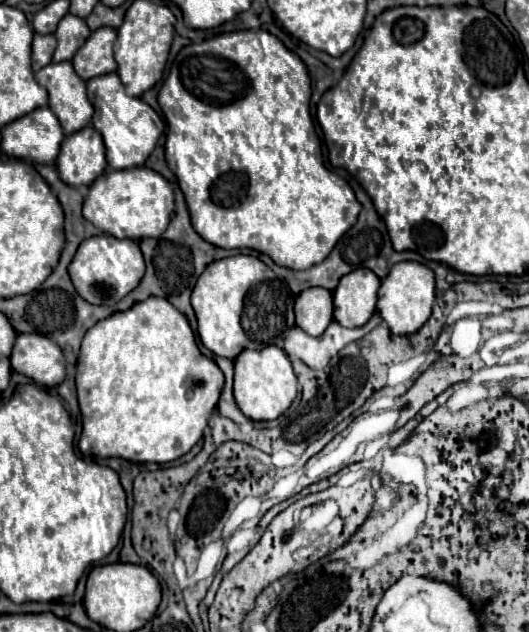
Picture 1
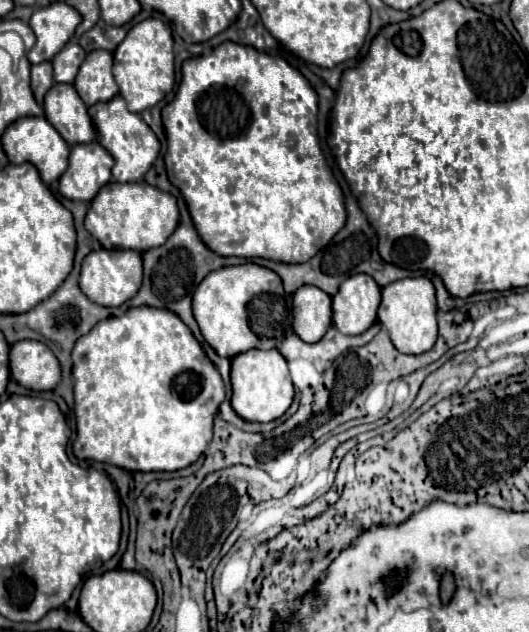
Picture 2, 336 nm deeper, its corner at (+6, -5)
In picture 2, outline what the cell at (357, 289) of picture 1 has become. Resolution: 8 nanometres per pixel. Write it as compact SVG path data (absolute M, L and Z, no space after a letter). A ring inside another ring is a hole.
M369 274L345 280L333 296L333 326L343 334L361 334L377 320L381 288Z

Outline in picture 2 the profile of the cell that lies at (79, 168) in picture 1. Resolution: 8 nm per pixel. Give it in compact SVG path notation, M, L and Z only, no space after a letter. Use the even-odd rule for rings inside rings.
M97 140L75 144L69 154L69 168L59 180L59 194L69 200L91 202L111 180L113 164L113 156Z

